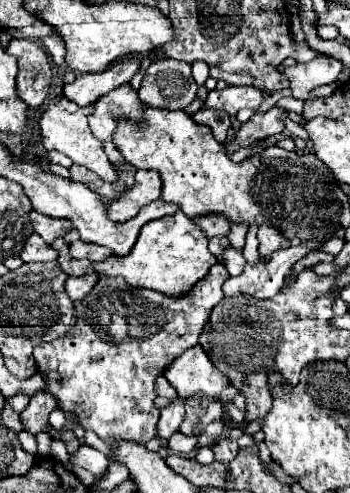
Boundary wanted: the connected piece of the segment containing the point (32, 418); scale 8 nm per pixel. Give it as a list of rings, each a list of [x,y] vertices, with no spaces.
[[[36,392],[30,398],[30,404],[26,406],[26,410],[20,414],[24,430],[28,430],[32,434],[38,434],[38,432],[46,432],[48,428],[52,428],[50,422],[48,422],[48,416],[54,408],[56,406],[54,406],[54,400],[50,398],[50,394]]]

